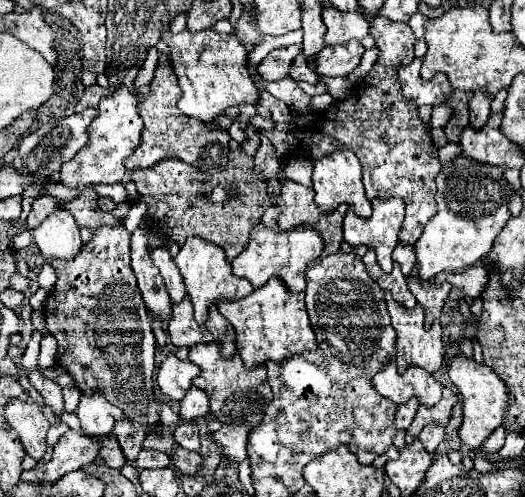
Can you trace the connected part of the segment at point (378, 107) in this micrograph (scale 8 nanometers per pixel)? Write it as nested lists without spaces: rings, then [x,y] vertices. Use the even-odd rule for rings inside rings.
[[[374,17],[372,23],[370,23],[370,35],[374,37],[376,41],[376,47],[378,47],[378,59],[372,67],[372,71],[362,79],[362,83],[358,83],[358,89],[354,85],[354,89],[350,91],[350,95],[346,99],[340,99],[340,101],[334,101],[320,117],[316,123],[310,123],[310,125],[296,125],[292,123],[292,113],[290,113],[290,107],[272,97],[268,91],[264,91],[260,95],[260,105],[264,105],[266,109],[270,109],[272,113],[272,119],[274,119],[274,127],[270,131],[262,131],[266,133],[266,137],[272,141],[274,149],[276,149],[276,155],[278,159],[282,161],[284,155],[288,155],[290,151],[294,151],[296,147],[302,147],[304,151],[300,155],[306,155],[308,159],[316,161],[324,155],[330,155],[332,151],[340,151],[340,149],[350,149],[356,153],[356,157],[360,159],[362,163],[362,181],[364,181],[364,189],[366,189],[366,197],[368,199],[390,199],[390,197],[400,197],[406,201],[406,219],[404,219],[404,225],[400,229],[400,235],[398,235],[398,243],[402,245],[414,245],[416,239],[422,235],[424,231],[424,225],[436,215],[436,201],[434,201],[434,193],[436,193],[436,175],[440,173],[442,165],[438,161],[438,149],[434,147],[432,143],[432,137],[430,137],[430,129],[420,121],[418,117],[418,109],[414,107],[414,103],[408,103],[404,97],[402,97],[402,91],[400,91],[400,83],[396,79],[396,73],[398,73],[398,67],[406,65],[406,63],[412,63],[414,59],[414,33],[410,29],[408,23],[394,23],[386,17]]]

